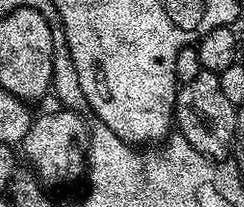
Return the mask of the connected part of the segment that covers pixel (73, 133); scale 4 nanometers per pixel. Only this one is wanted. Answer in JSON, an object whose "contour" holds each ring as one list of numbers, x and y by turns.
{"contour":[[59,110,44,112,33,119,30,130,22,145,22,156,28,159,27,167,36,173,36,179,45,189,60,188,71,180,76,180,86,172,86,149,90,135,89,125,84,125,80,112,76,110]]}

